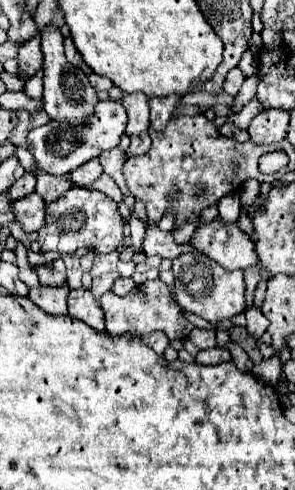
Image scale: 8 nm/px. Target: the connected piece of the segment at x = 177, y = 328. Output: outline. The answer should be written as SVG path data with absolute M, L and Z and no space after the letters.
M160 279L136 285L126 297L118 297L112 291L108 291L108 293L102 295L100 303L102 303L102 309L104 309L106 331L112 337L126 335L126 333L148 335L152 331L162 331L170 341L174 341L174 339L184 341L190 335L190 331L194 329L194 325L182 315L176 301L172 299L168 285L164 281L160 281Z

